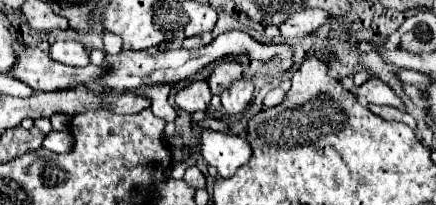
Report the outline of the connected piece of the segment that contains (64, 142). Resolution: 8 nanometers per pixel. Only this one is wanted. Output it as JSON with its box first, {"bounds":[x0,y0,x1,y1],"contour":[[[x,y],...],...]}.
{"bounds":[43,131,74,154],"contour":[[[52,131],[43,141],[43,147],[58,154],[68,153],[72,145],[74,145],[74,137],[70,131]]]}

